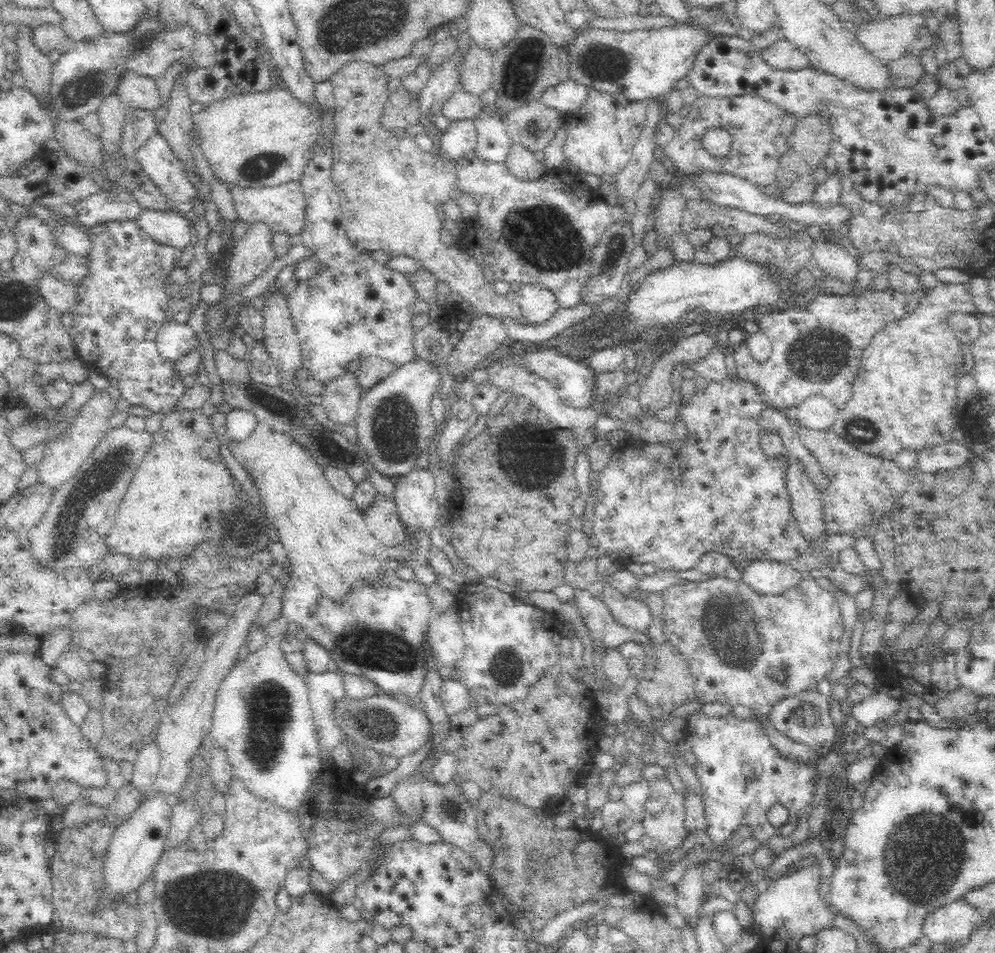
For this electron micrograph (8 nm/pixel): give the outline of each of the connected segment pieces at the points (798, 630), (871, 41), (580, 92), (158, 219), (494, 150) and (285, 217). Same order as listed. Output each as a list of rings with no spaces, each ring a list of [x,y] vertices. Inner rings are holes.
[[[804,572],[802,578],[788,590],[780,592],[780,594],[766,595],[760,594],[753,588],[750,588],[742,579],[732,580],[726,576],[716,577],[711,576],[707,580],[698,581],[678,581],[674,584],[667,586],[666,590],[662,591],[664,600],[664,608],[662,611],[663,624],[663,636],[672,643],[683,655],[688,664],[690,664],[690,670],[694,674],[696,696],[701,703],[714,704],[726,704],[726,706],[744,705],[753,710],[757,715],[771,714],[772,710],[780,700],[787,696],[794,696],[802,691],[808,691],[816,688],[818,682],[822,678],[826,678],[836,662],[838,662],[838,656],[842,652],[842,638],[846,633],[846,626],[844,626],[844,616],[842,616],[842,610],[840,610],[840,602],[838,598],[833,595],[832,591],[822,588],[818,584],[818,580],[810,575],[810,572]]]
[[[899,15],[898,17],[883,18],[879,21],[869,21],[858,26],[850,25],[855,34],[856,41],[868,50],[878,61],[886,63],[890,60],[898,60],[904,52],[909,50],[916,42],[920,27],[925,26],[925,15]]]
[[[561,77],[556,86],[547,88],[540,99],[548,106],[561,112],[574,113],[584,107],[588,100],[589,88]]]
[[[140,209],[133,220],[154,242],[164,246],[172,246],[179,250],[193,242],[192,220],[183,215]]]
[[[477,117],[473,122],[479,133],[473,153],[480,160],[503,163],[511,143],[511,137],[506,133],[505,124],[499,119],[487,117]]]
[[[291,180],[278,186],[258,188],[258,190],[236,190],[234,201],[238,219],[249,223],[254,219],[268,221],[274,232],[285,232],[291,237],[306,232],[306,204],[307,200],[298,180]]]

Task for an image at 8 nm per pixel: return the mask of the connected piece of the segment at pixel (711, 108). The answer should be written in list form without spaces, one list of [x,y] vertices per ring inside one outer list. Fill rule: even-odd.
[[[698,94],[694,102],[685,110],[686,118],[676,128],[676,135],[662,149],[666,156],[678,165],[680,175],[691,173],[698,167],[710,167],[728,171],[730,174],[740,173],[742,178],[754,185],[771,181],[771,174],[779,155],[774,146],[774,138],[781,133],[786,113],[775,104],[762,98],[750,95],[731,97],[714,97]],[[710,128],[720,128],[728,132],[731,138],[728,154],[713,156],[702,145],[702,138]]]

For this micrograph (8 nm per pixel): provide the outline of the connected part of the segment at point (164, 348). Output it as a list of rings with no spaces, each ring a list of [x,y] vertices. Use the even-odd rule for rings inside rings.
[[[168,320],[158,334],[158,349],[164,357],[177,362],[180,358],[202,351],[202,334],[188,323]]]

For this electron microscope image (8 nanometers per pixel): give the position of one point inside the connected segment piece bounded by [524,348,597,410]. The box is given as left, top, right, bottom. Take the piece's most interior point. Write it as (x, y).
(575, 382)

